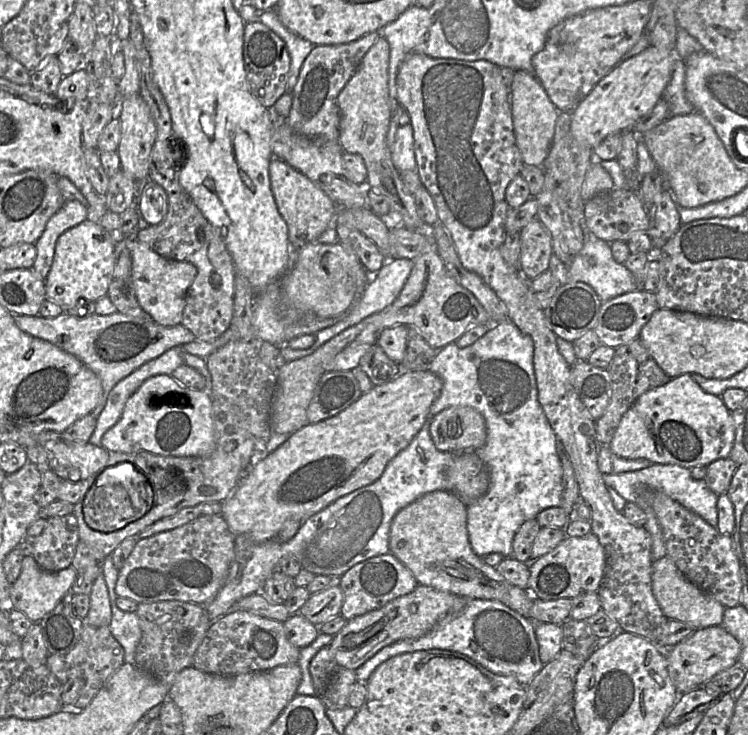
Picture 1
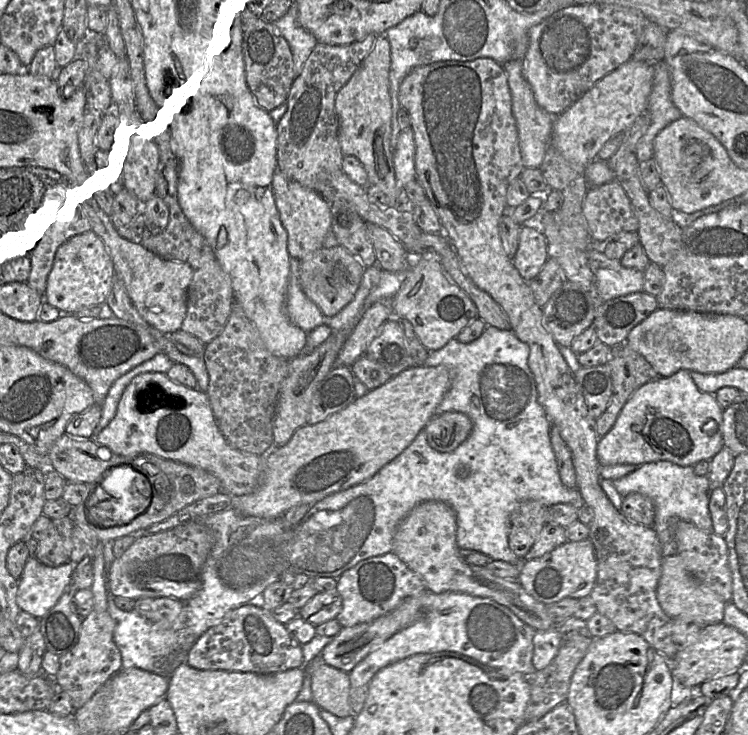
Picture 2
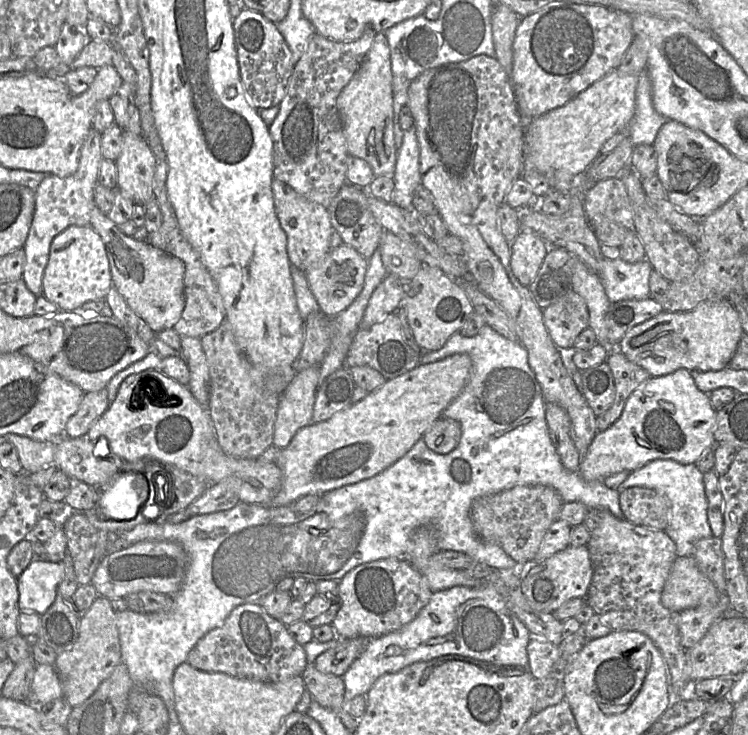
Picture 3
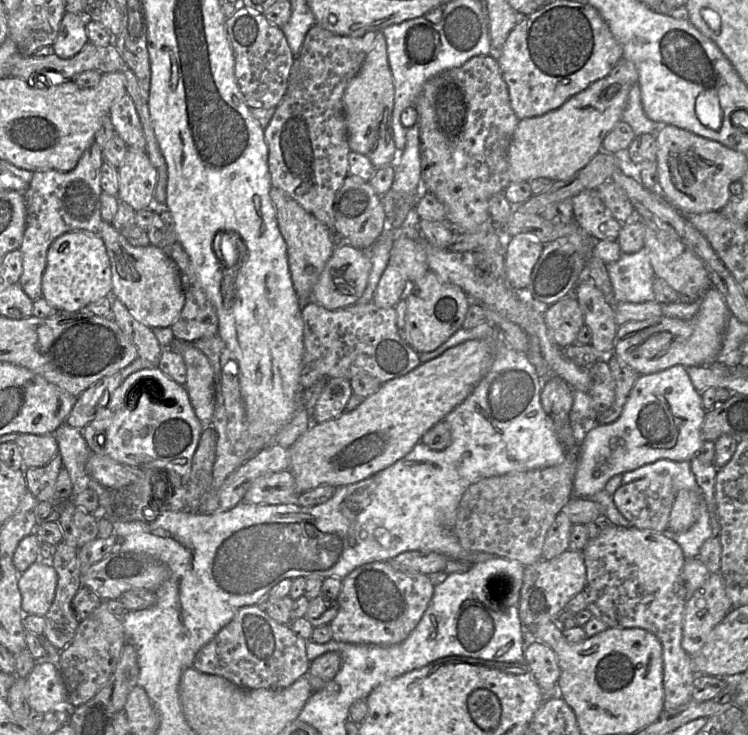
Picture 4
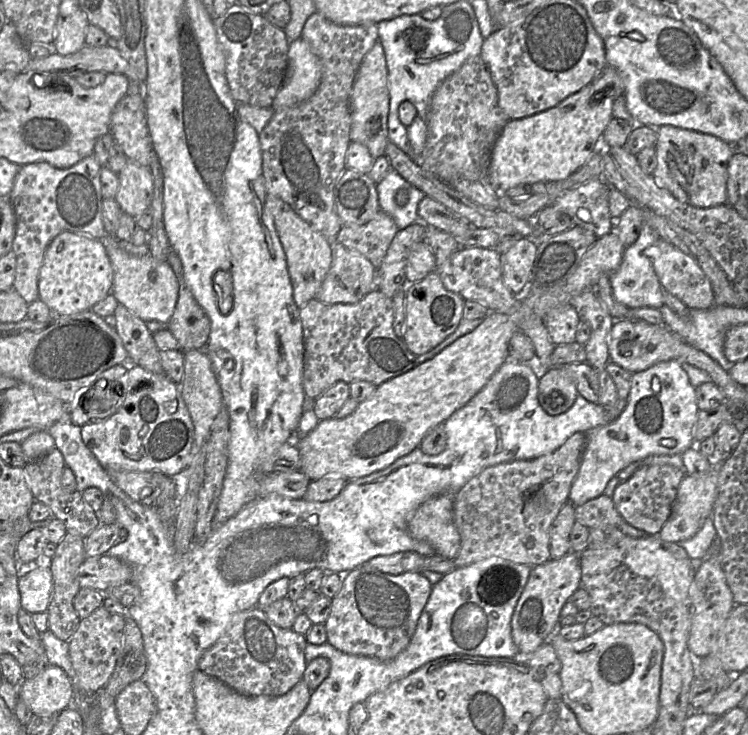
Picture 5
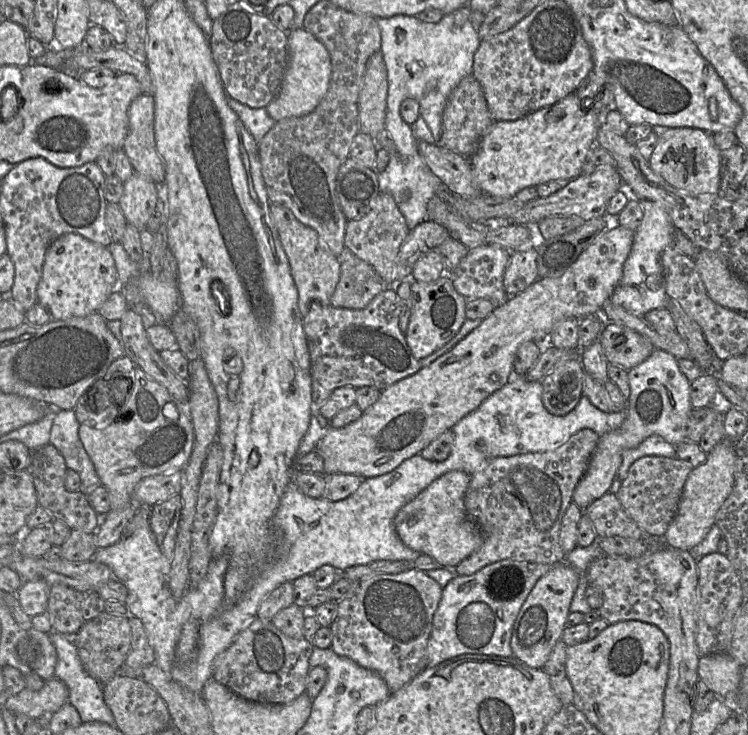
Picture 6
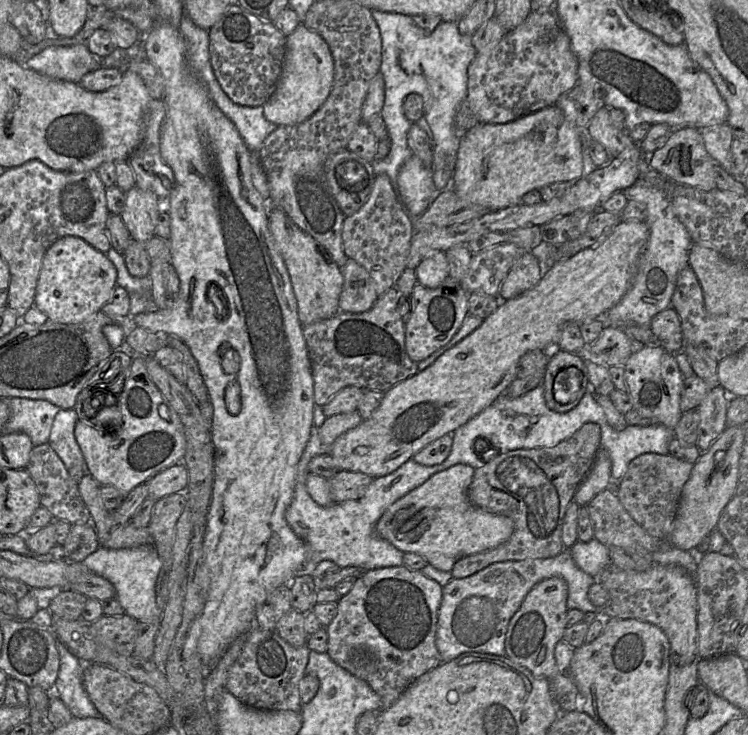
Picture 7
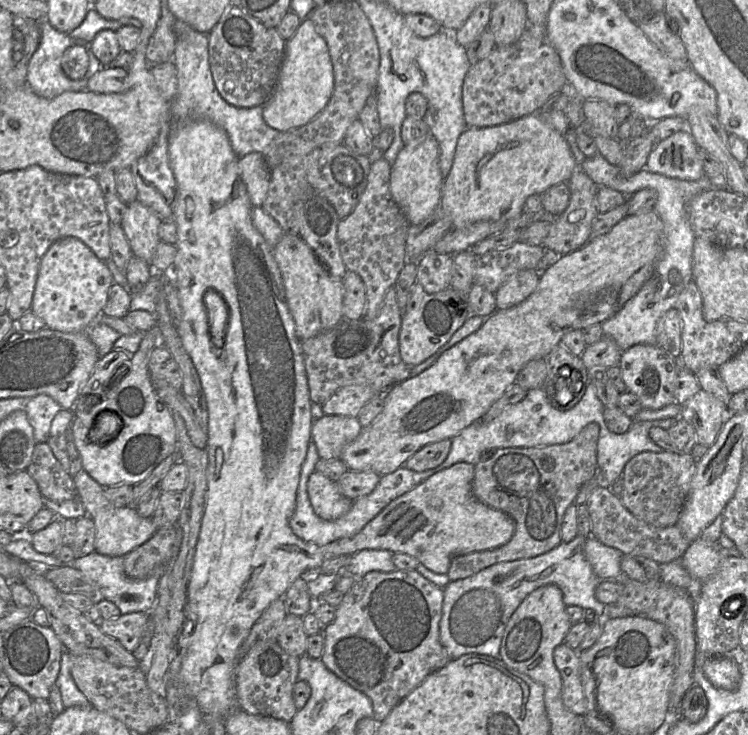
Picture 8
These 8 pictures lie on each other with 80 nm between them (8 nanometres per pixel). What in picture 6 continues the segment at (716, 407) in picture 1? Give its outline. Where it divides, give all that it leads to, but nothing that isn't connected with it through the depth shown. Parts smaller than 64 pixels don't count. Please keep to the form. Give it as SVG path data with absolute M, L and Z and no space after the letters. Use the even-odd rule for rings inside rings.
M654 349L647 359L628 371L628 383L630 396L625 420L619 428L600 436L589 467L573 492L572 502L582 510L609 492L625 450L636 448L653 435L661 436L675 446L686 440L688 415L693 409L690 382L680 371L677 359L672 354Z

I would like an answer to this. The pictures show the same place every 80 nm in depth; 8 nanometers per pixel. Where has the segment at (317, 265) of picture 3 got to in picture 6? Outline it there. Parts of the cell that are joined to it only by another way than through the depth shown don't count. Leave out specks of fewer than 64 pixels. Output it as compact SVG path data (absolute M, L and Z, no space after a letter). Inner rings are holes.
M345 248L337 257L340 278L330 299L330 305L348 309L363 309L385 287L374 268Z

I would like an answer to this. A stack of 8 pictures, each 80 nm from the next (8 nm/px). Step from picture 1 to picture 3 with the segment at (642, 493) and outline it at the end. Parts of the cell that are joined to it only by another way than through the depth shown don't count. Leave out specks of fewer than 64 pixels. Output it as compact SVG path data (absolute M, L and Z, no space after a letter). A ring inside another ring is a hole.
M672 459L653 460L643 467L631 471L627 479L617 489L619 492L634 486L655 489L668 500L670 517L665 529L674 541L678 556L693 557L696 543L713 536L708 521L708 501L702 473L696 463L681 464Z

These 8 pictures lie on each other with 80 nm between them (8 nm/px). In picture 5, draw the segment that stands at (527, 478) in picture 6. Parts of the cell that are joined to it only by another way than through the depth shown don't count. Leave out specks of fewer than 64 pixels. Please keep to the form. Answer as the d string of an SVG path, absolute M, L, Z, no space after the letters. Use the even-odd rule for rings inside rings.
M575 433L550 454L489 466L470 479L454 496L454 522L461 538L460 550L453 560L456 567L465 567L490 557L501 557L531 567L549 561L550 529L561 508L569 501L586 440L587 434Z

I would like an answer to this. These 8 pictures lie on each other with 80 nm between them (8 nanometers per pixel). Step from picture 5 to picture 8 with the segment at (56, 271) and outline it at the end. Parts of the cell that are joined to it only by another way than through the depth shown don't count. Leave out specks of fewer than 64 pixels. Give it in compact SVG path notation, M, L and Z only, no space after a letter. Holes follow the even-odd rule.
M74 237L58 239L41 259L30 311L52 330L64 333L87 331L102 313L113 283L107 264L86 244Z

